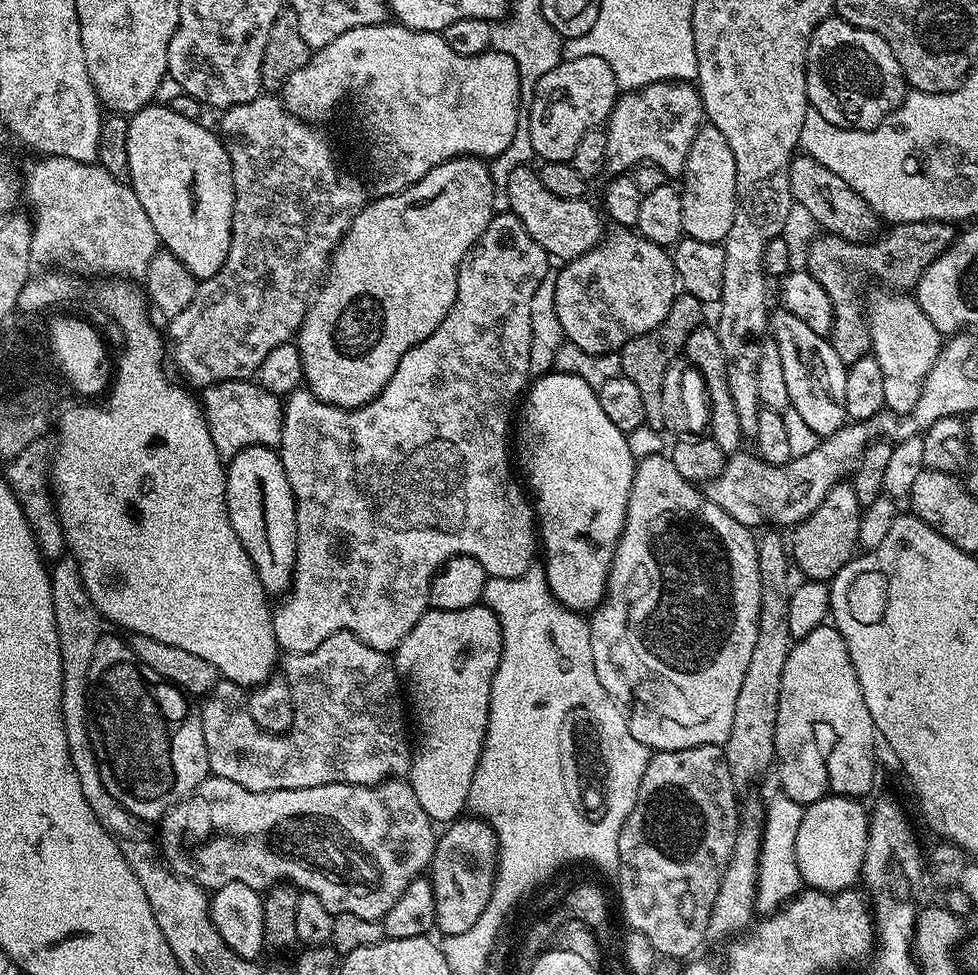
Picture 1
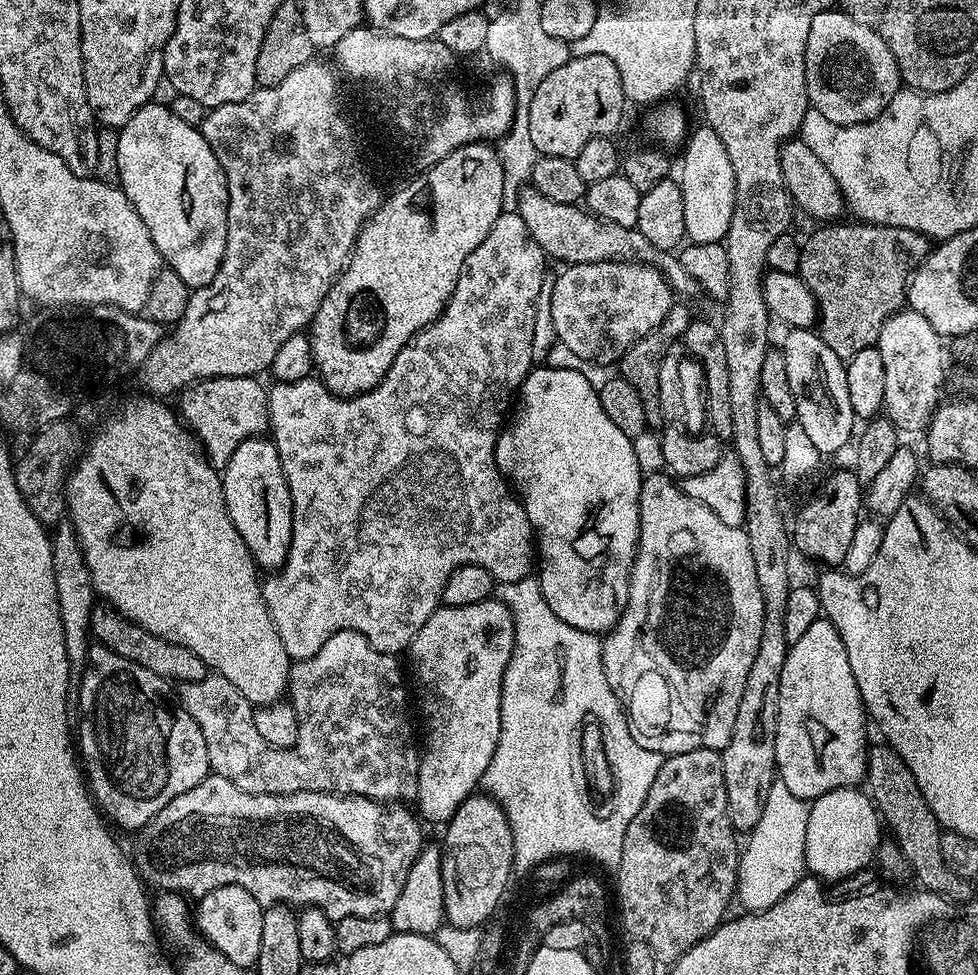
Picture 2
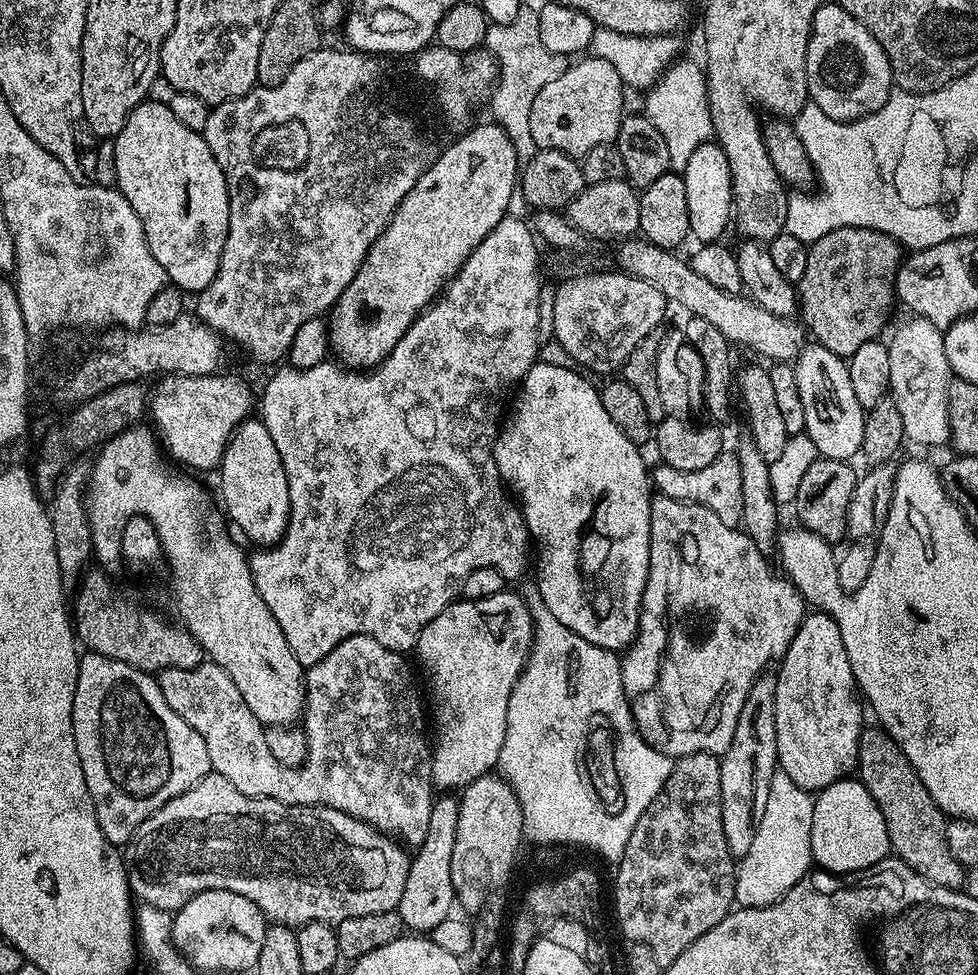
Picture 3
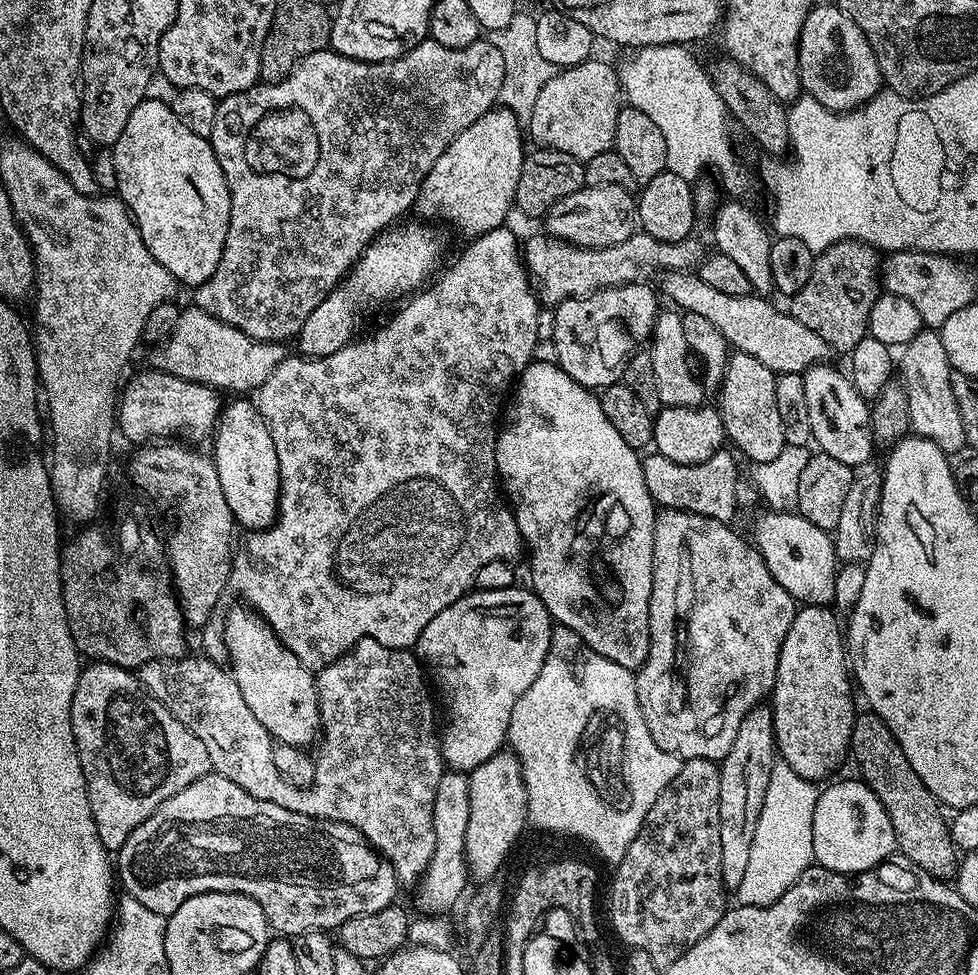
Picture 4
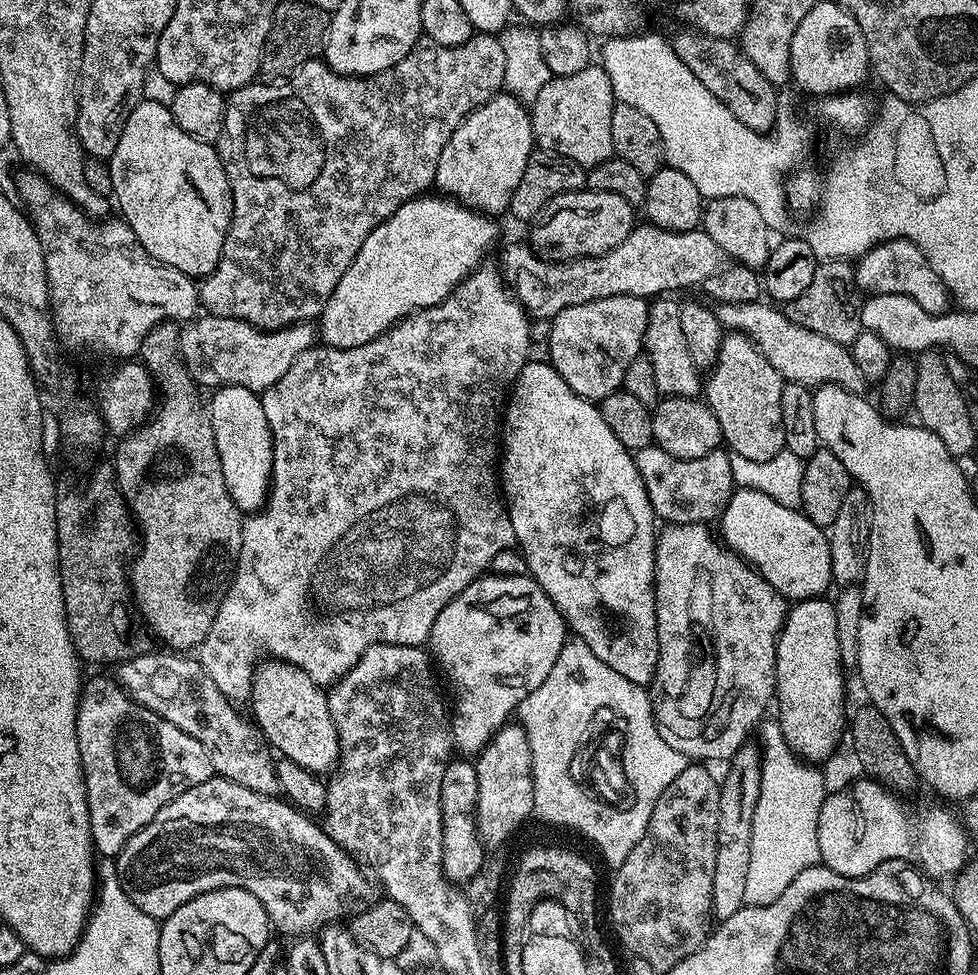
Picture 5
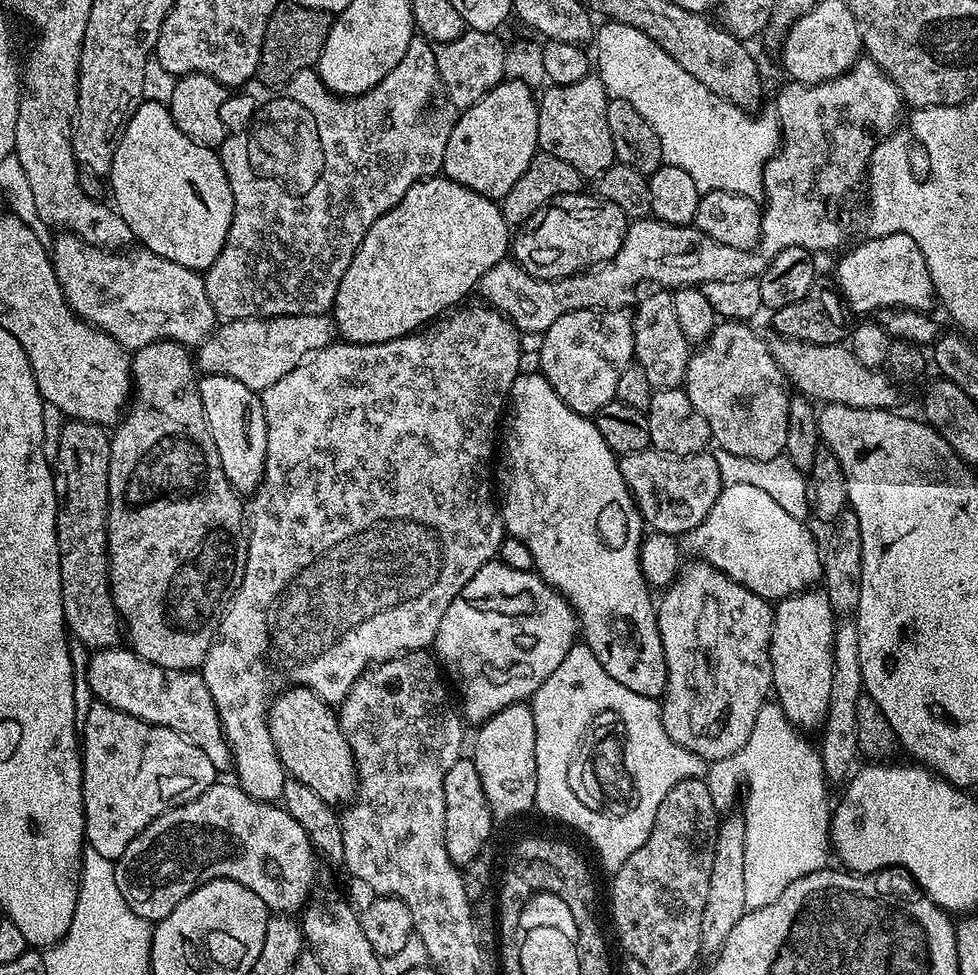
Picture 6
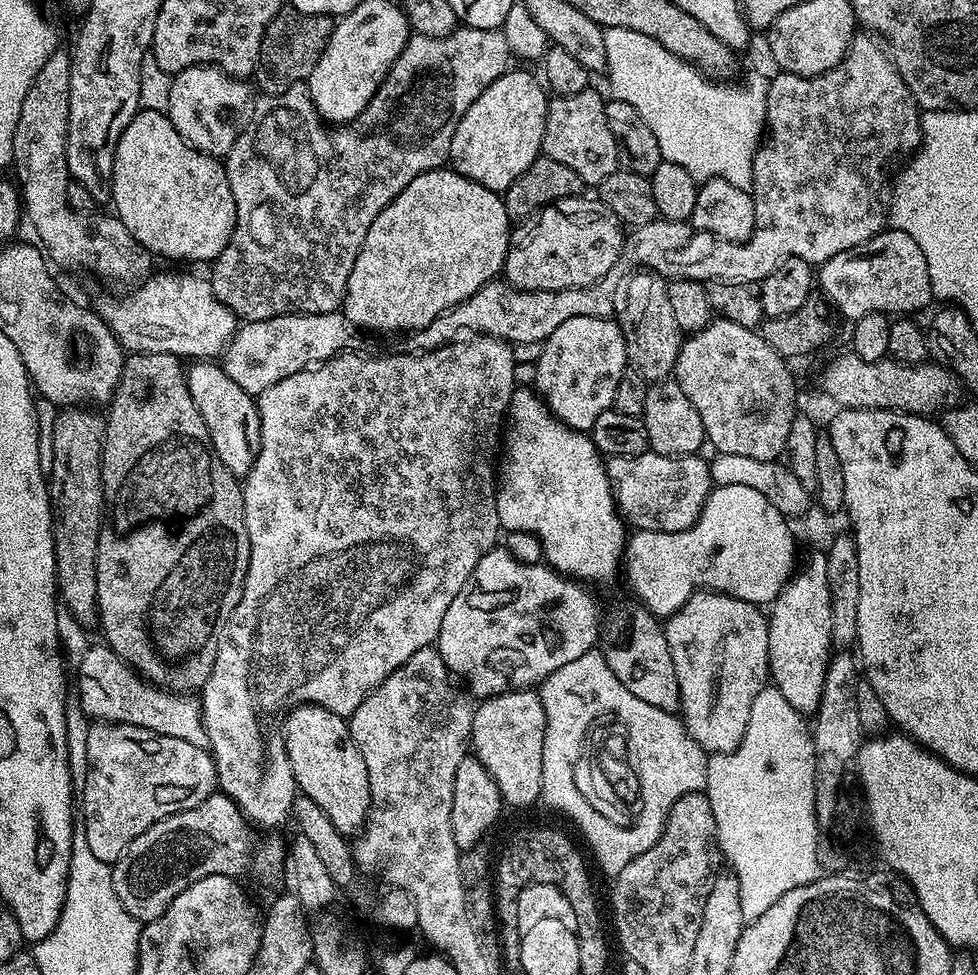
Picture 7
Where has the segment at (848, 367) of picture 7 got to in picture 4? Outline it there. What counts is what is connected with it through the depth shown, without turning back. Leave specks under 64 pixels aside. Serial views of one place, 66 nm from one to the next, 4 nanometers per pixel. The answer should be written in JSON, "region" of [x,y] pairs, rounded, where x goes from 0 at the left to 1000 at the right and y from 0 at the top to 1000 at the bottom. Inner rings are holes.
{"region":[[[711,278],[678,280],[679,299],[688,308],[690,315],[696,321],[718,322],[728,333],[738,342],[745,354],[754,361],[767,363],[767,367],[775,367],[779,375],[788,382],[801,384],[803,382],[823,383],[835,373],[846,370],[849,364],[847,352],[832,338],[824,338],[816,326],[810,324],[809,319],[792,316],[791,313],[777,302],[752,304],[738,302],[731,293],[718,289],[718,285]]]}

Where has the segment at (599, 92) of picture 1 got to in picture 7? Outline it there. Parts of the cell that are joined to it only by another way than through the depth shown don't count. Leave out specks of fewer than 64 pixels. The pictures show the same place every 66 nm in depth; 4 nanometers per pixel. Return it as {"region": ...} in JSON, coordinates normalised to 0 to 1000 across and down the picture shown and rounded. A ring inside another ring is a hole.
{"region":[[[601,89],[591,96],[564,98],[560,104],[558,133],[556,134],[555,159],[583,170],[599,191],[610,191],[628,178],[634,163],[628,150],[628,137],[620,129],[619,99],[608,94],[608,89]]]}

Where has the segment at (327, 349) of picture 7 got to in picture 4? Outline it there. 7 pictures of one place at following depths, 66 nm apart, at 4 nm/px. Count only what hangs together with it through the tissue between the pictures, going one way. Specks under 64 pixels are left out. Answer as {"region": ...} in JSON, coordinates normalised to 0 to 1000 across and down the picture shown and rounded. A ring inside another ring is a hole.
{"region":[[[199,314],[185,315],[182,334],[163,355],[156,356],[154,376],[163,382],[178,384],[187,390],[210,394],[232,404],[258,404],[280,384],[280,375],[292,364],[289,352],[280,349],[261,349],[247,338],[219,326]]]}

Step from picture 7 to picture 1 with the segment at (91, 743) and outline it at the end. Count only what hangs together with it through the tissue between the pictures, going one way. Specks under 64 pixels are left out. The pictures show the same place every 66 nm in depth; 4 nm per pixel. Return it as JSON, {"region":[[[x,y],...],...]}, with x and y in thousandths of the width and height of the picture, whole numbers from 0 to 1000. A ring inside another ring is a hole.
{"region":[[[103,651],[96,663],[96,675],[90,688],[90,752],[104,806],[108,806],[116,818],[144,843],[163,842],[169,833],[183,821],[189,821],[215,795],[204,731],[192,721],[194,718],[189,711],[173,697],[157,691],[157,687],[137,671],[130,655]]]}

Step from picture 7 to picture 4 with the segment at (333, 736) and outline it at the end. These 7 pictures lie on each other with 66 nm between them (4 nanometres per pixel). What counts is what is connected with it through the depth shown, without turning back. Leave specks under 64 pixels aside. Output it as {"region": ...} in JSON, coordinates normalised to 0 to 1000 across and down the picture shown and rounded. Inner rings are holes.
{"region":[[[253,622],[244,623],[235,625],[229,632],[229,664],[235,688],[247,708],[247,716],[252,716],[252,724],[256,724],[256,732],[260,732],[260,736],[264,736],[264,741],[272,745],[274,754],[279,760],[309,768],[322,764],[327,754],[327,725],[320,686],[313,684],[287,658],[286,653],[280,650],[278,643],[261,626]]]}

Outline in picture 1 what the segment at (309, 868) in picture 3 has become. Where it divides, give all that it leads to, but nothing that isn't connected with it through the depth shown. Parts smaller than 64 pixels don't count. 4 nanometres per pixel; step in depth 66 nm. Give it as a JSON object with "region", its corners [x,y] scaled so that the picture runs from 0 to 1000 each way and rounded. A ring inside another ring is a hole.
{"region":[[[214,795],[202,807],[197,810],[189,821],[183,821],[172,833],[169,833],[163,842],[164,862],[162,861],[162,874],[167,885],[180,898],[196,903],[210,913],[220,913],[231,909],[231,905],[252,905],[252,909],[263,913],[275,910],[274,894],[282,905],[293,905],[307,915],[321,917],[340,937],[353,935],[354,937],[366,937],[366,942],[378,942],[389,944],[411,921],[411,913],[419,909],[419,905],[430,902],[431,896],[439,893],[444,872],[448,861],[444,842],[438,838],[436,831],[427,824],[427,814],[423,814],[420,804],[413,798],[393,800],[390,804],[334,804],[333,806],[317,806],[305,810],[280,810],[279,812],[261,812],[243,806],[243,802],[235,802],[226,796]]]}

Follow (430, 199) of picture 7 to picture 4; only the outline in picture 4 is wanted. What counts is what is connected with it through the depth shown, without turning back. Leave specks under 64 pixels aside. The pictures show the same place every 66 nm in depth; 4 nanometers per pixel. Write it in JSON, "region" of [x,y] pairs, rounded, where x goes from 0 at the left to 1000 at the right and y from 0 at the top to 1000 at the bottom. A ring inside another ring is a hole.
{"region":[[[409,228],[393,235],[377,250],[376,255],[365,265],[364,272],[344,292],[344,296],[317,321],[317,326],[313,326],[305,346],[306,364],[332,365],[350,359],[361,352],[365,344],[363,343],[364,320],[380,320],[396,308],[405,308],[413,303],[416,305],[433,296],[439,284],[451,274],[450,266],[454,263],[454,242],[446,235],[449,233],[438,228],[413,229]]]}

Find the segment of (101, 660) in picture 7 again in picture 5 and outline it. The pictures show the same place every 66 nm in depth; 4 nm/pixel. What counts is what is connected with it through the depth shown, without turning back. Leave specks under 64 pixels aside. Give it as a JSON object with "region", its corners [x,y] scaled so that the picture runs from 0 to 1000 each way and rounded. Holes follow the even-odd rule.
{"region":[[[152,667],[146,669],[144,673],[122,678],[120,685],[123,686],[117,690],[117,693],[123,705],[131,711],[138,722],[144,722],[149,728],[170,736],[170,741],[178,741],[178,745],[182,745],[182,749],[194,753],[194,757],[202,757],[202,761],[207,761],[207,765],[211,765],[211,773],[215,773],[217,791],[220,795],[243,802],[269,816],[282,816],[286,812],[286,803],[282,797],[280,775],[273,766],[266,767],[268,759],[263,748],[255,742],[252,734],[252,739],[249,739],[248,732],[241,727],[244,725],[238,719],[233,718],[231,712],[227,712],[223,708],[223,704],[219,704],[219,695],[215,695],[215,691],[211,691],[203,676],[196,674],[195,677],[195,672],[181,671],[176,667],[163,668]]]}

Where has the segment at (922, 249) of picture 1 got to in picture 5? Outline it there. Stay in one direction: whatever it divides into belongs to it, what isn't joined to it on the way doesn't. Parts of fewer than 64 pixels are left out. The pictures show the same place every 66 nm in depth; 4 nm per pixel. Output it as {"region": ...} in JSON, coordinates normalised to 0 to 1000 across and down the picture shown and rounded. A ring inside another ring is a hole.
{"region":[[[844,267],[835,270],[828,293],[820,297],[814,308],[803,311],[800,319],[816,334],[832,338],[832,343],[840,343],[840,347],[849,347],[849,351],[869,355],[881,339],[877,312],[876,309],[871,309],[871,299],[873,301],[872,272],[867,267]]]}

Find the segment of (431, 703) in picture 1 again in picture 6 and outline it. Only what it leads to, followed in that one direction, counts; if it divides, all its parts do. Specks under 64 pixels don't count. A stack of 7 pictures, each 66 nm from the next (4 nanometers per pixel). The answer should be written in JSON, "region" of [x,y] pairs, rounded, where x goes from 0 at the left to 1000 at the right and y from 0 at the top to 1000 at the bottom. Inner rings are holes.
{"region":[[[506,573],[497,581],[493,581],[493,585],[489,585],[489,589],[485,589],[485,593],[481,593],[481,597],[476,597],[476,601],[472,601],[468,613],[464,613],[464,617],[460,617],[460,622],[456,622],[456,630],[452,630],[452,638],[448,638],[444,672],[451,686],[459,694],[462,692],[464,696],[470,697],[470,714],[468,710],[468,718],[472,723],[472,733],[475,739],[480,744],[490,745],[496,743],[505,732],[509,732],[509,728],[513,728],[522,722],[539,719],[550,708],[550,704],[554,704],[554,699],[558,699],[558,695],[562,695],[562,691],[566,691],[566,687],[571,687],[571,683],[575,680],[575,675],[579,675],[579,671],[583,671],[583,667],[590,658],[591,637],[589,627],[581,621],[581,615],[578,611],[569,606],[567,603],[563,603],[553,591],[548,590],[547,586],[521,585],[521,581],[512,578],[510,573]]]}

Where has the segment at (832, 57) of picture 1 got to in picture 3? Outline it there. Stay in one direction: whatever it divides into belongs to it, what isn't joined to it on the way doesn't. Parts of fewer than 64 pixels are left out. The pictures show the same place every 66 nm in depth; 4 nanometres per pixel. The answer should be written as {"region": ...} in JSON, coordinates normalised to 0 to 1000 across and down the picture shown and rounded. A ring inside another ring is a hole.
{"region":[[[849,2],[832,14],[822,71],[829,106],[836,108],[854,123],[879,123],[896,115],[914,93],[912,69],[906,59],[906,51],[902,51],[898,39],[894,39],[894,35],[890,35],[890,31],[885,31],[885,27],[881,27],[881,23],[870,16],[858,2]]]}

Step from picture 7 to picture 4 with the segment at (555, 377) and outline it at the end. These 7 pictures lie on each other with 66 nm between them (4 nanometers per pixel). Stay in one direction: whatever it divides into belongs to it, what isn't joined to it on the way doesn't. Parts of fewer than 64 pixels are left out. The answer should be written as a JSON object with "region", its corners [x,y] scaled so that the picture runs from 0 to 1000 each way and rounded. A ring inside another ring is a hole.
{"region":[[[658,289],[649,291],[637,291],[627,295],[617,295],[610,299],[604,299],[601,304],[589,304],[586,308],[576,308],[567,313],[564,329],[566,338],[564,349],[570,353],[571,367],[569,372],[587,392],[591,392],[597,398],[617,400],[625,394],[631,393],[638,385],[638,374],[646,366],[647,361],[655,356],[654,353],[664,348],[667,335],[671,329],[673,313],[671,304],[663,296]]]}

